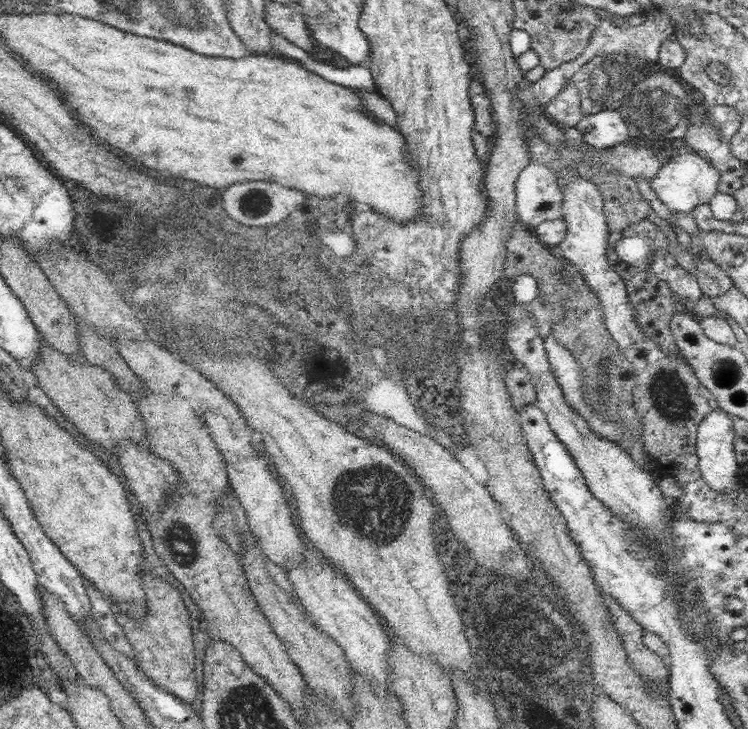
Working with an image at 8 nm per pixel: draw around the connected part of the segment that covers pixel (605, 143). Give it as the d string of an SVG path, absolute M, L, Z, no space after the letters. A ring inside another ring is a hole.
M619 109L584 115L576 124L585 142L597 149L609 149L618 143L630 143L629 130Z

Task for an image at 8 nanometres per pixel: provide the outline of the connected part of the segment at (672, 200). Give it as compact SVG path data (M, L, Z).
M685 150L676 151L672 157L664 160L656 178L650 180L650 186L658 198L670 210L682 212L692 211L700 204L709 204L718 194L718 184L720 184L720 171L716 170L711 162L707 162L701 154L687 153Z

